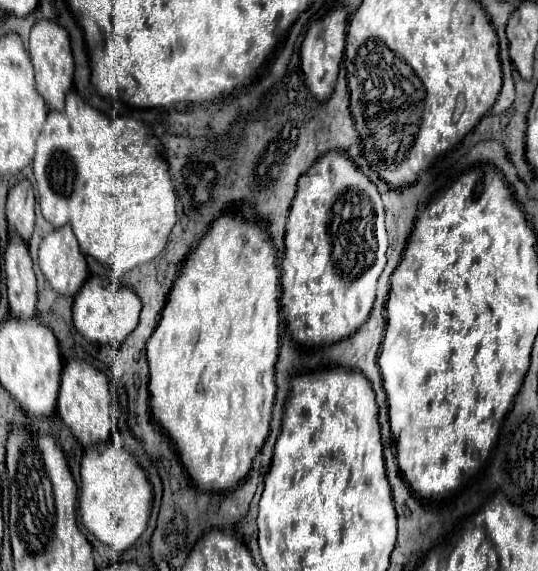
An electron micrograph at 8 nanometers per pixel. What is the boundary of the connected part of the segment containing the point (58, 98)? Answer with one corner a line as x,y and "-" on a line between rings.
51,20
37,22
29,34
29,56
35,68
35,88
45,100
47,108
63,110
65,94
73,86
73,54
71,54
71,42
67,30

